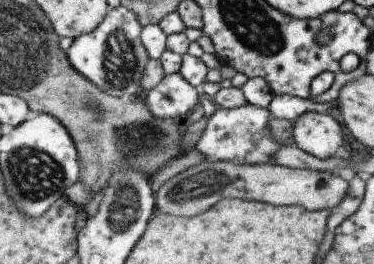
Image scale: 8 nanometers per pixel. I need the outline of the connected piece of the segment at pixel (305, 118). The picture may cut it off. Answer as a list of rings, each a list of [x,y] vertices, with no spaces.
[[[303,112],[291,120],[292,144],[319,159],[343,153],[342,130],[327,113]]]

